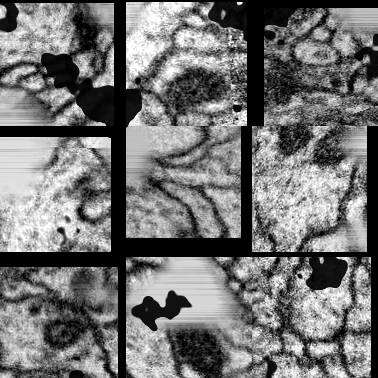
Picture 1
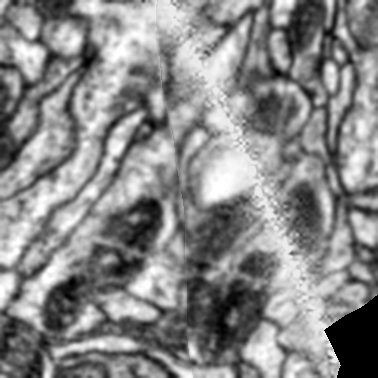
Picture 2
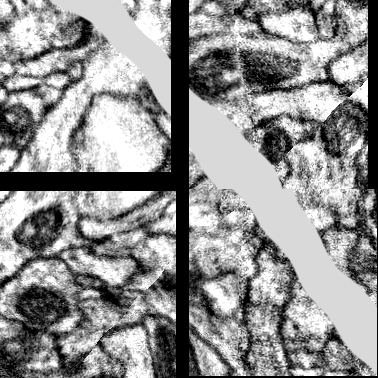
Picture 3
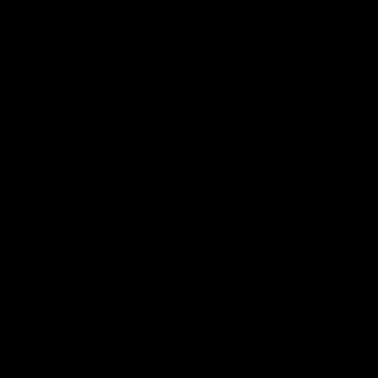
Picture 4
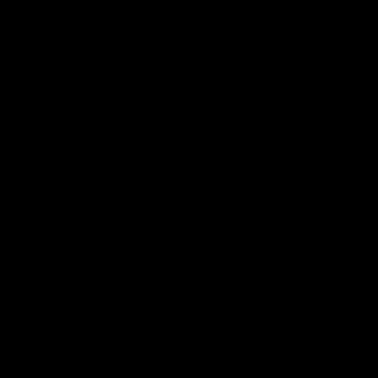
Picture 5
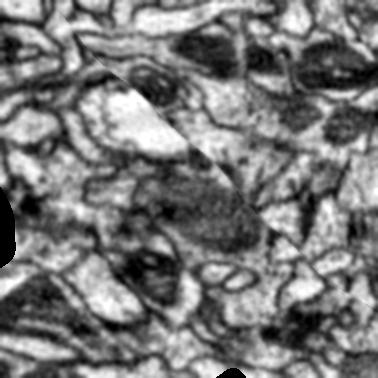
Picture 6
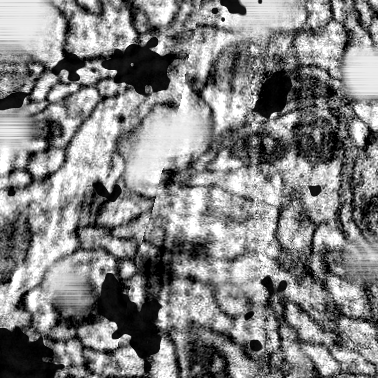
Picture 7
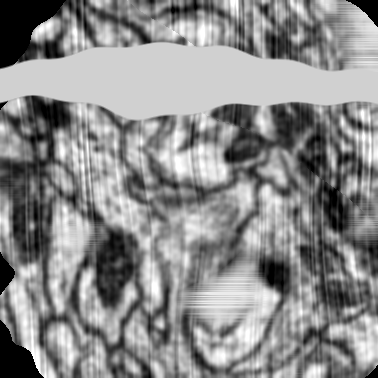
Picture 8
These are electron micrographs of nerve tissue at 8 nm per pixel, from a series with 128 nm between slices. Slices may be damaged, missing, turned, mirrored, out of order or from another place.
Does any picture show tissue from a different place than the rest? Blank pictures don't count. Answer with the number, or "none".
none

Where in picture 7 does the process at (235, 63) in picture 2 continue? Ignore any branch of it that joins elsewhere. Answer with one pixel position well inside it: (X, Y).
(122, 208)

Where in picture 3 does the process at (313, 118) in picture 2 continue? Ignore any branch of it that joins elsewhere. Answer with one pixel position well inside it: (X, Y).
(59, 82)

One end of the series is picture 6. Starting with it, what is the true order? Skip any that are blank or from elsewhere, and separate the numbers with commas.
6, 8, 1, 3, 7, 2

